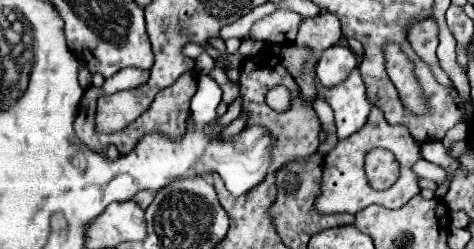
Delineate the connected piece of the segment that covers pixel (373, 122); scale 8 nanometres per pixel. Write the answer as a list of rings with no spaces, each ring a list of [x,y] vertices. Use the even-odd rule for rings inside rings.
[[[372,106],[372,112],[370,112],[364,128],[360,128],[359,131],[344,140],[338,140],[338,144],[324,156],[320,196],[316,198],[316,210],[320,214],[356,214],[370,204],[380,204],[384,208],[400,208],[412,196],[416,196],[420,192],[418,174],[412,170],[414,162],[418,162],[420,158],[422,158],[420,148],[414,144],[408,128],[388,124],[384,118],[384,112],[378,106]],[[376,146],[388,148],[396,156],[396,160],[400,162],[400,168],[402,168],[400,178],[388,190],[372,190],[368,186],[368,180],[364,174],[364,156],[368,150],[372,150]]]

